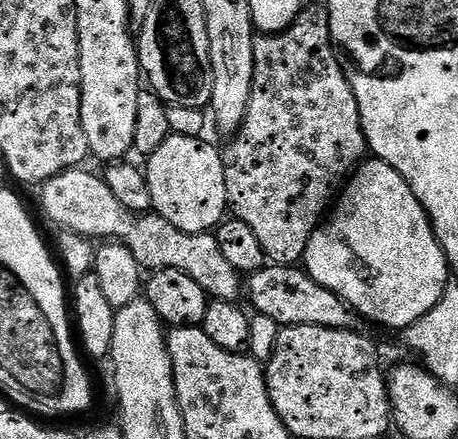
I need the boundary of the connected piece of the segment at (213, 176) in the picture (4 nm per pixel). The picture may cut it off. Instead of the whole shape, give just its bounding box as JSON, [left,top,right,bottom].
[144,134,229,232]

